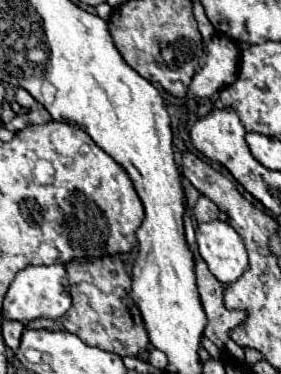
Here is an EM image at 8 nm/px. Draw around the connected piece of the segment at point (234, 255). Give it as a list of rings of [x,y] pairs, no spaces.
[[[222,220],[198,224],[198,250],[210,272],[222,282],[232,284],[248,270],[248,254],[238,232]]]

